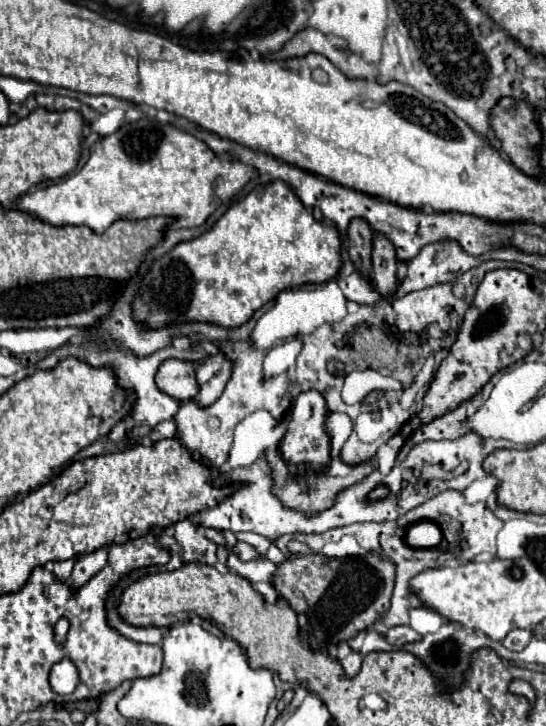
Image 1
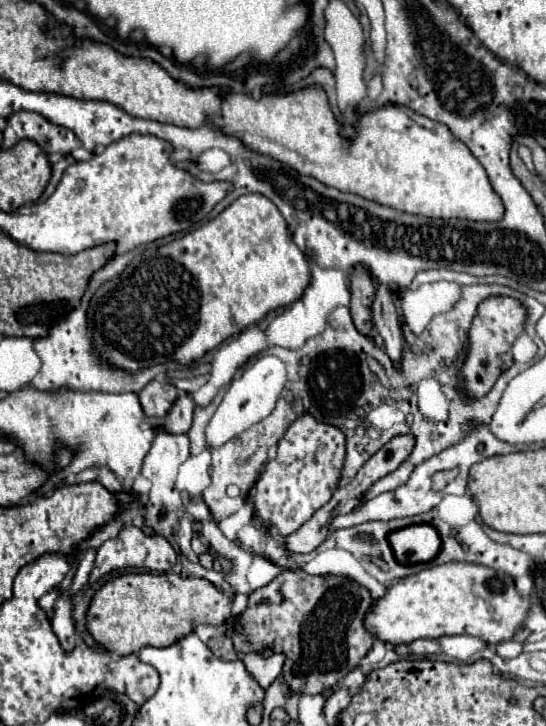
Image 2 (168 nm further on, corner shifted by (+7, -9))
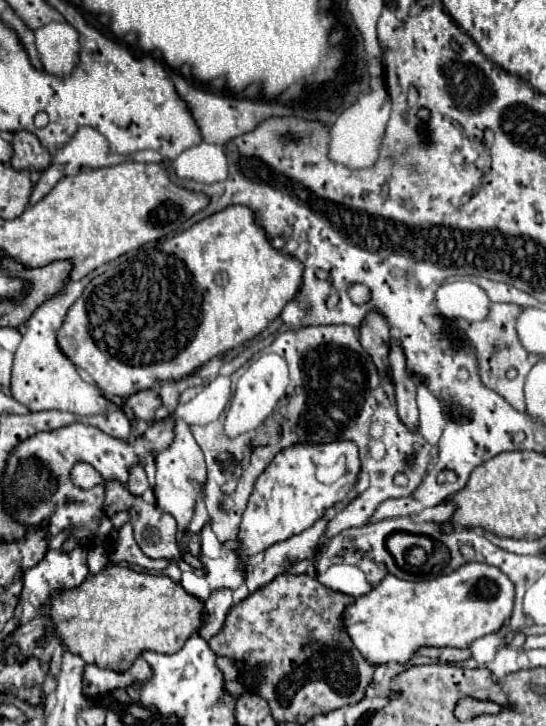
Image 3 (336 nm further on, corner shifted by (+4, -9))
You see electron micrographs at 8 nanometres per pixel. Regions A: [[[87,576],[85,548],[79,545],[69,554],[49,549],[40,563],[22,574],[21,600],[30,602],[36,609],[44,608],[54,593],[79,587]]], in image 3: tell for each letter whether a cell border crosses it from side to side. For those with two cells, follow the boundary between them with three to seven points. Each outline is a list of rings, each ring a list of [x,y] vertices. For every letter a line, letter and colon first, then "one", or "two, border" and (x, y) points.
A: one

